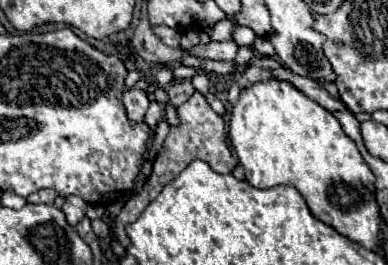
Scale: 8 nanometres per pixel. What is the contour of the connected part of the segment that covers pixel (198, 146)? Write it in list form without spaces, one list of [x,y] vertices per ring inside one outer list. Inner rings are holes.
[[[195,91],[179,109],[177,109],[177,115],[179,115],[179,125],[177,127],[171,127],[169,129],[169,135],[153,163],[153,173],[151,177],[147,179],[143,191],[135,197],[131,197],[125,207],[121,209],[119,217],[117,217],[117,237],[119,237],[119,243],[123,247],[129,245],[129,237],[125,233],[125,227],[129,223],[133,223],[141,211],[161,193],[161,189],[171,181],[175,179],[193,159],[201,159],[205,161],[215,173],[231,173],[235,167],[237,167],[237,159],[231,155],[229,147],[227,147],[227,135],[225,135],[225,123],[223,123],[223,117],[219,117],[211,107],[209,103],[205,101],[205,97]]]

